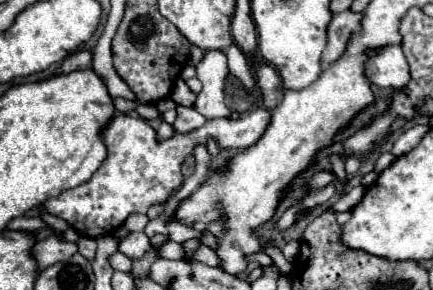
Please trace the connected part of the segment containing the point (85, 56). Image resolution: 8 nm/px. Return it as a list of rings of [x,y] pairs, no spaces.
[[[79,49],[75,53],[71,53],[63,65],[61,65],[61,71],[63,73],[69,73],[69,71],[75,71],[75,69],[89,69],[91,67],[91,61],[93,61],[93,55],[89,49]]]

